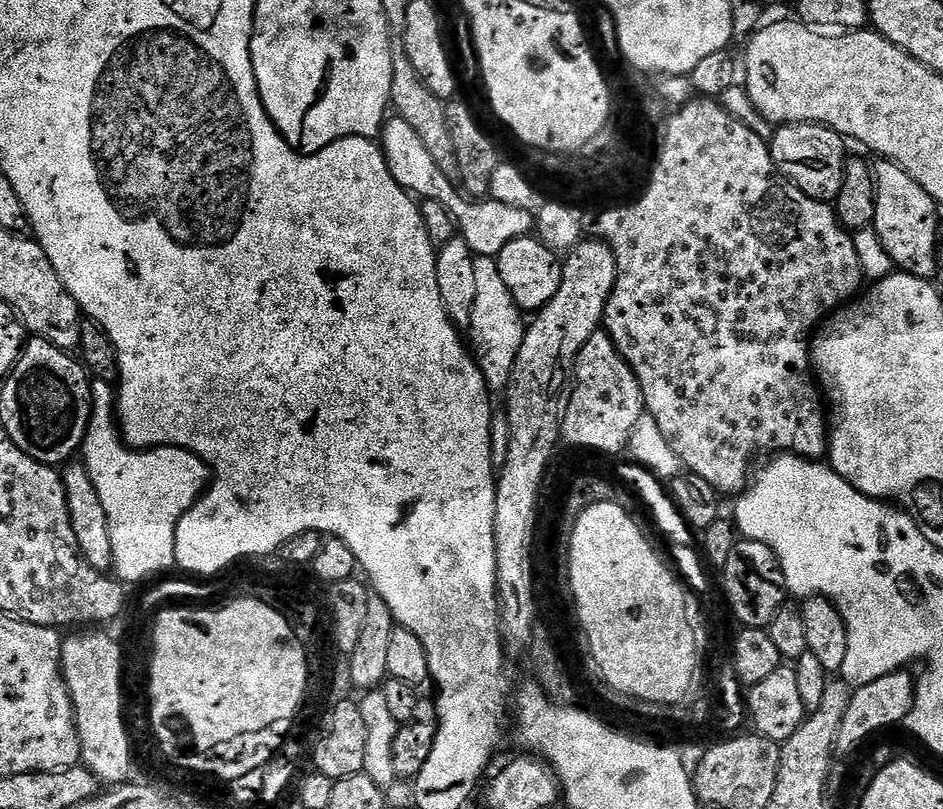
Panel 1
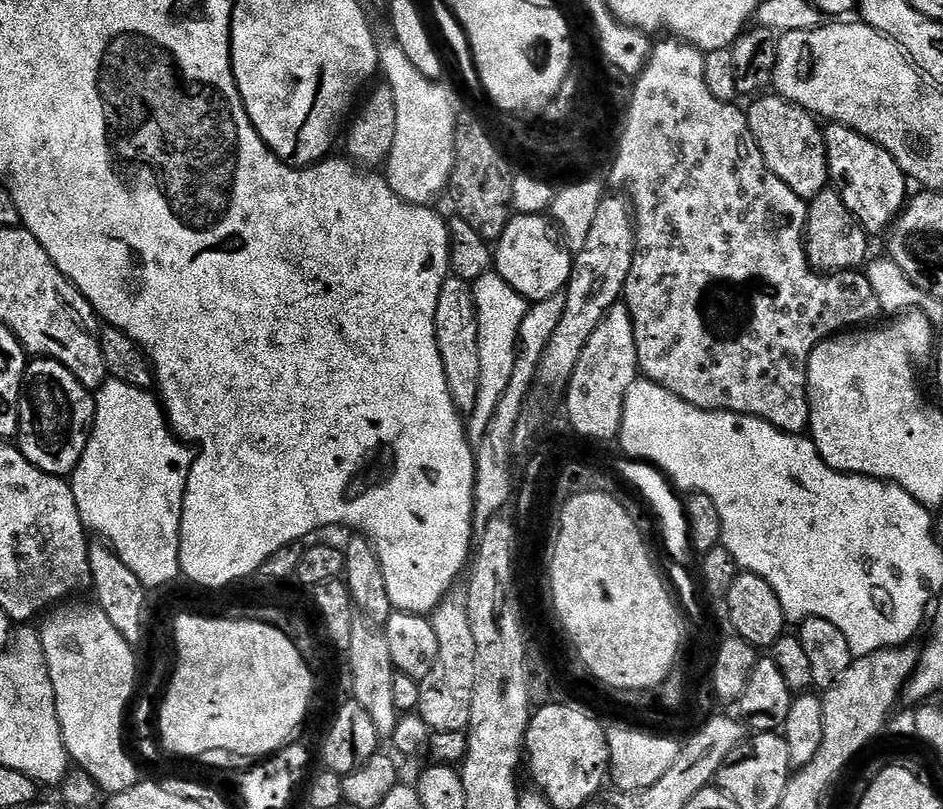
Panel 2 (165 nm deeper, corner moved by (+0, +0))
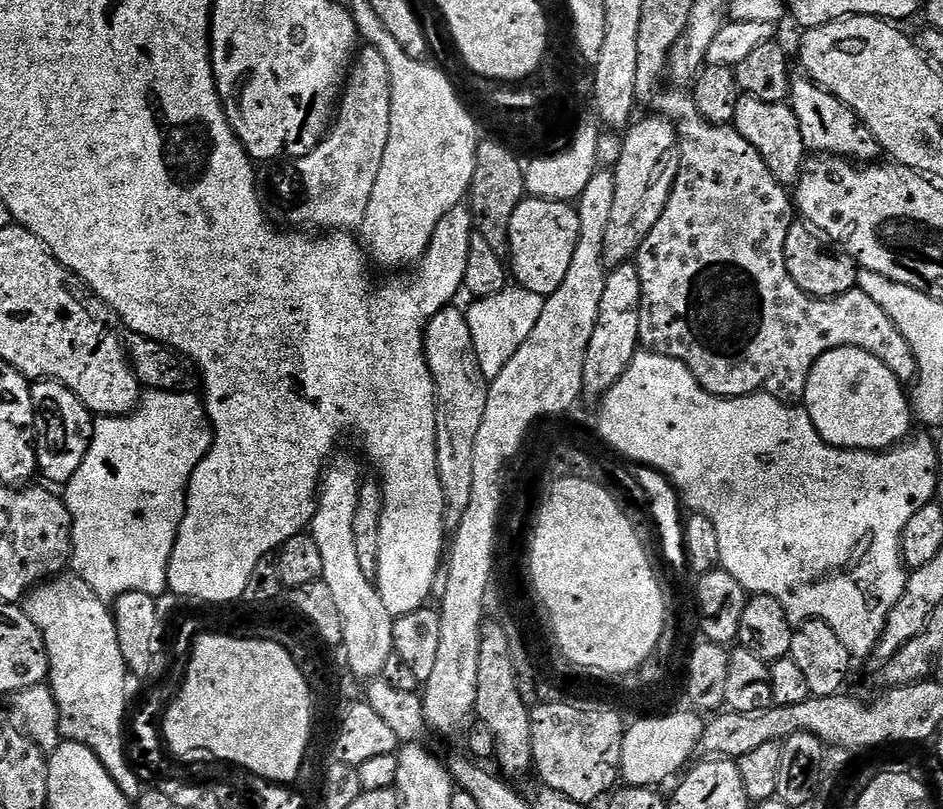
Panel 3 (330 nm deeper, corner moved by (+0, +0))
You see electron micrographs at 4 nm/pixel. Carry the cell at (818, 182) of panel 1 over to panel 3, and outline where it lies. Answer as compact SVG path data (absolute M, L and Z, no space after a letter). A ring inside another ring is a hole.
M744 96L738 102L738 114L734 126L762 154L770 174L785 186L795 185L806 163L806 149L802 142L802 126L798 126L798 118L794 110L787 104L771 104L770 102L758 102L758 98Z

